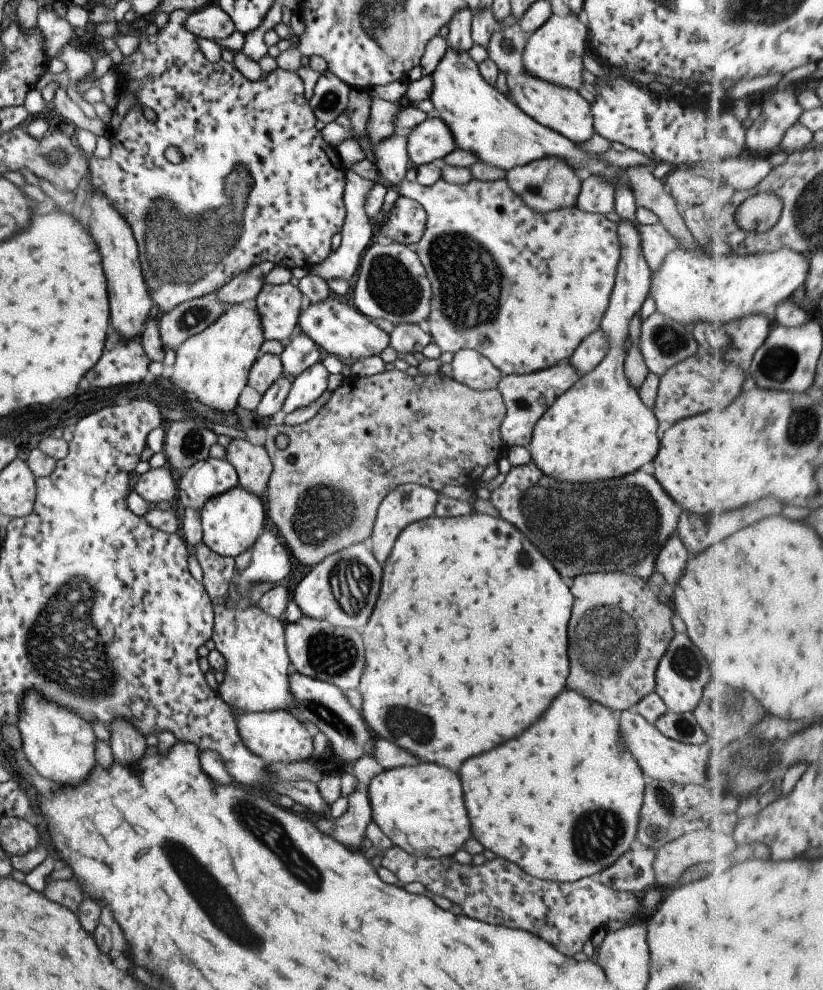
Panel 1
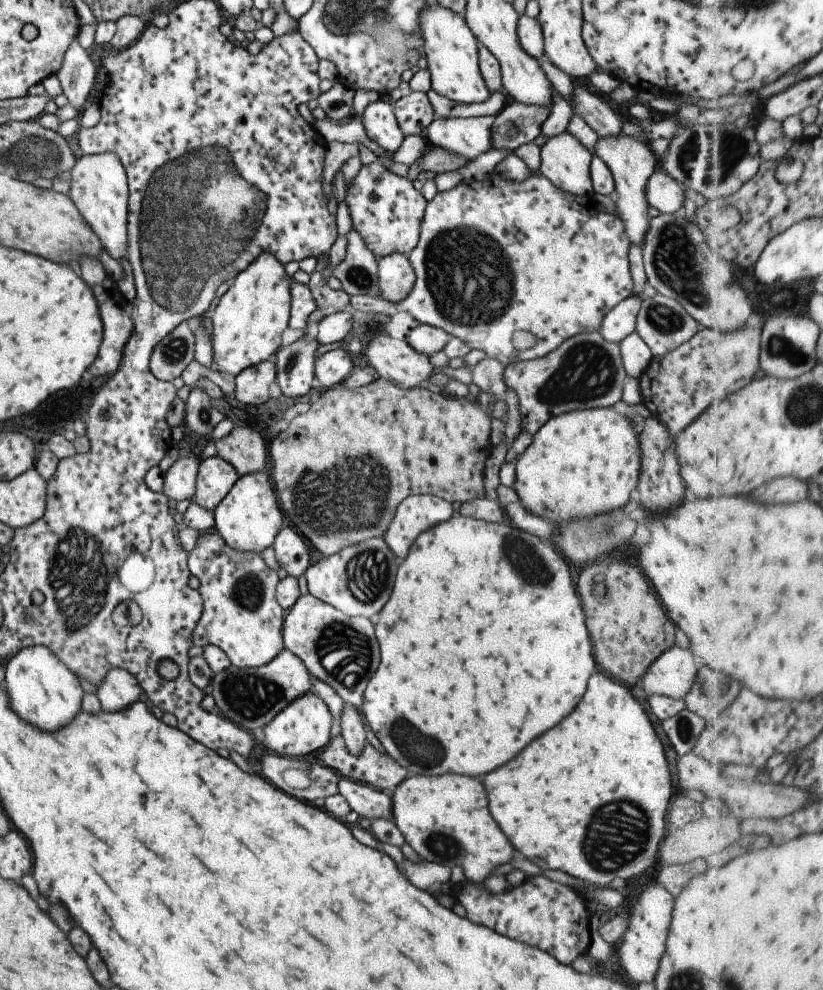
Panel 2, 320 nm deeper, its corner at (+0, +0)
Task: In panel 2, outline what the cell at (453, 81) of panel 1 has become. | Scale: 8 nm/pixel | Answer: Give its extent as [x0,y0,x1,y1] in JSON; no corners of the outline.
[418,3,491,104]

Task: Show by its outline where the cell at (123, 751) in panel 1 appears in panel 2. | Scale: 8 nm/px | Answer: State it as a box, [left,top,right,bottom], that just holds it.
[94,668,141,713]

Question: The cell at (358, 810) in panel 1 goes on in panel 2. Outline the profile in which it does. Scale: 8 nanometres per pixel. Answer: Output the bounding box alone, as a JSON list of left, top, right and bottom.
[338,703,366,756]

